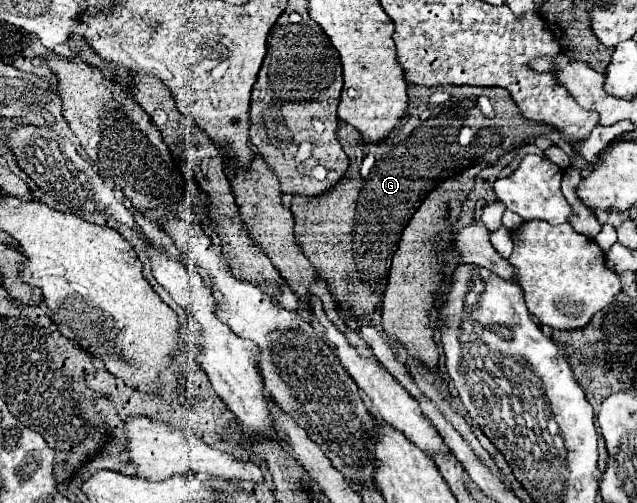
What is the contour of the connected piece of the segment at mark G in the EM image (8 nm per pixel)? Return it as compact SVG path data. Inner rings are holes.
M410 85L408 87L408 97L410 105L400 121L400 125L394 129L390 139L366 147L366 155L374 155L374 167L370 169L368 175L356 173L356 163L352 171L352 163L342 177L342 181L336 185L336 189L330 189L318 197L300 197L294 195L292 199L292 215L296 221L294 235L300 247L304 249L304 255L310 259L314 265L318 277L326 279L330 293L342 313L346 317L356 317L356 319L368 319L382 303L382 295L386 291L388 283L388 271L392 263L392 255L396 251L396 243L400 241L402 229L406 227L406 221L414 215L418 209L422 197L438 185L438 181L444 181L444 177L450 177L454 173L460 173L462 169L474 165L474 163L494 163L498 157L502 157L510 145L524 145L532 143L536 137L546 135L554 131L554 127L548 127L544 123L536 123L530 119L524 119L518 105L512 101L510 93L502 87L454 87L450 89L450 101L442 105L430 105L430 97L438 93L440 89L436 87L422 87L422 85ZM480 95L486 95L492 103L492 117L486 117L482 109L478 107L476 99ZM468 125L468 147L460 145L458 135L460 131Z

